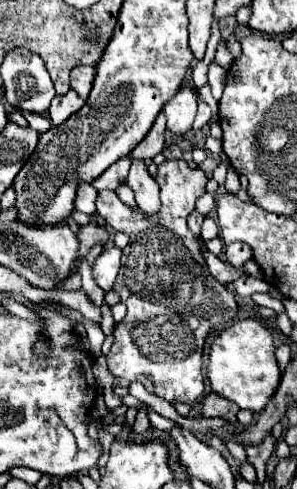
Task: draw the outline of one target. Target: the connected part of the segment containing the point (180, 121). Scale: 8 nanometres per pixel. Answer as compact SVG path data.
M187 87L179 89L177 95L165 105L163 113L167 117L167 129L173 135L185 135L191 129L195 113L197 113L195 93Z

